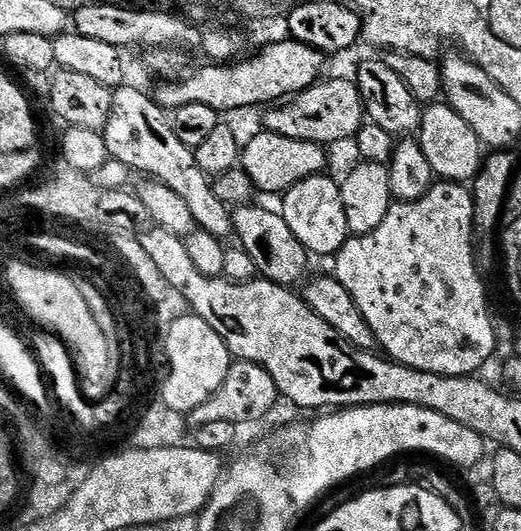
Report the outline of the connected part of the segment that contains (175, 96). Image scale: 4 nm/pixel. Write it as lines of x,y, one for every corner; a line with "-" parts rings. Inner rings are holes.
275,41
265,46
256,57
245,57
230,63
207,63
204,69
172,85
157,86
153,89
156,103
165,111
174,111
189,103
205,103
205,107
213,107
221,115
227,115
234,109
251,109
254,105
267,107
282,102
294,94
305,92
324,76
324,54
300,41

